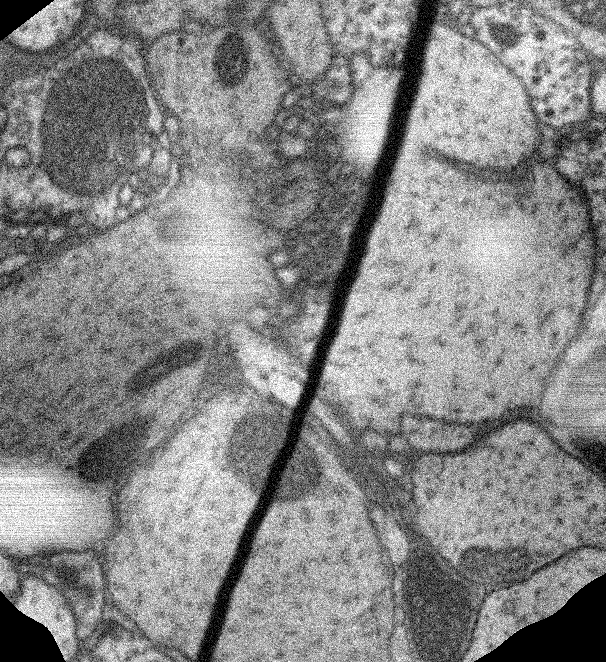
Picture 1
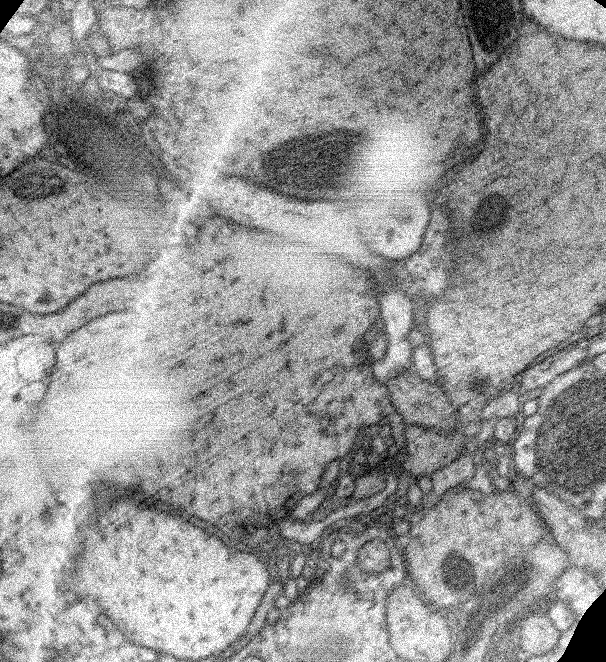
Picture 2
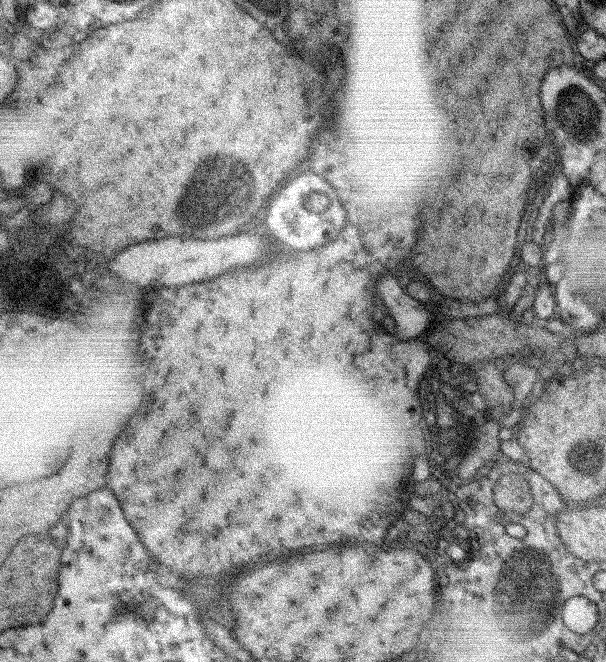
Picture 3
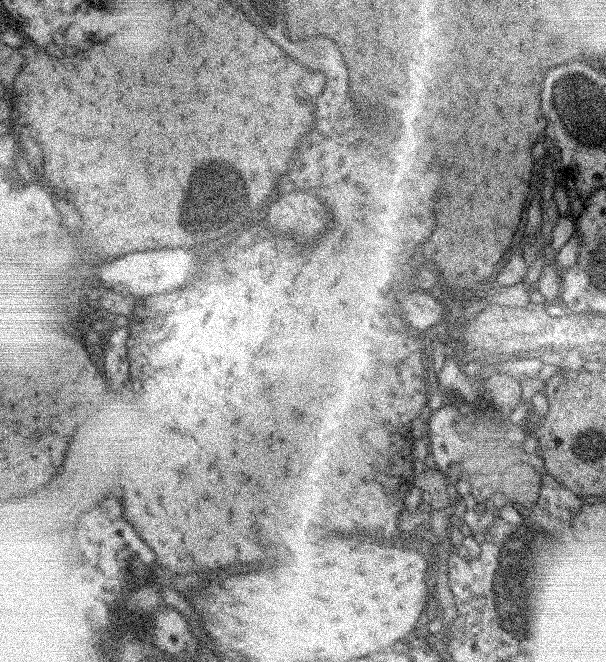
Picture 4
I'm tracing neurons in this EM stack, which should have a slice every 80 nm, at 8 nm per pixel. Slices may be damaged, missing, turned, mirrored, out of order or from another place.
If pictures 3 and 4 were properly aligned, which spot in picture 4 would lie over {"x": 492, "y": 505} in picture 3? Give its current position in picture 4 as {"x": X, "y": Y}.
{"x": 494, "y": 494}

